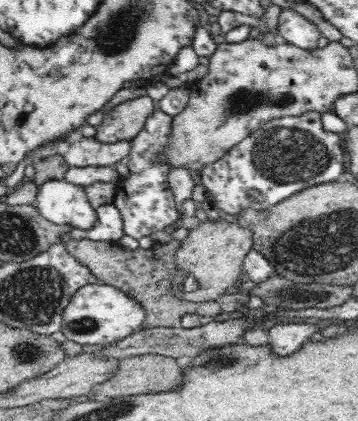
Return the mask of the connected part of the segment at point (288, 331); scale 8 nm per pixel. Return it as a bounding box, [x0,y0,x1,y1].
[268,321,320,354]

